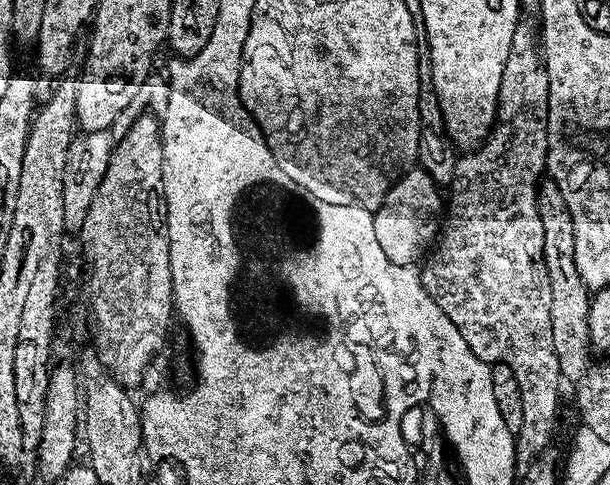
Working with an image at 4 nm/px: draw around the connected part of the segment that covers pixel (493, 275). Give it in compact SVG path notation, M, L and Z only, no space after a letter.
M525 17L518 18L515 37L511 37L511 53L507 53L507 65L503 65L503 81L499 81L495 108L497 122L485 142L476 151L462 154L457 160L453 182L447 187L447 218L440 228L435 249L424 256L419 274L431 301L435 301L451 325L463 333L467 349L475 353L477 360L486 365L502 363L515 373L523 397L523 422L515 436L515 446L517 467L524 469L546 454L548 447L545 446L553 439L563 384L551 329L551 285L545 268L543 221L537 204L537 192L547 171L545 162L549 152L549 78L539 42L539 27L534 20L532 23Z

